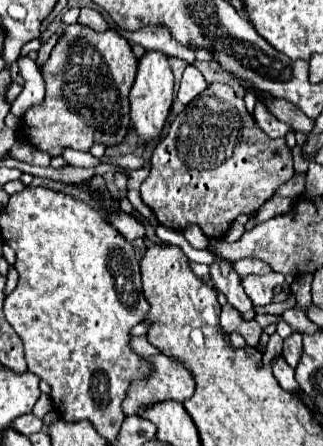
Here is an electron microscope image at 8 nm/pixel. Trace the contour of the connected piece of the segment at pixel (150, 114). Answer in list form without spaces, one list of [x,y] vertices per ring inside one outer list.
[[[148,51],[138,63],[136,81],[130,91],[130,121],[138,135],[140,147],[146,147],[148,143],[158,141],[158,137],[162,135],[162,129],[170,115],[172,99],[174,99],[172,89],[174,89],[174,75],[170,71],[166,55],[162,51]]]

